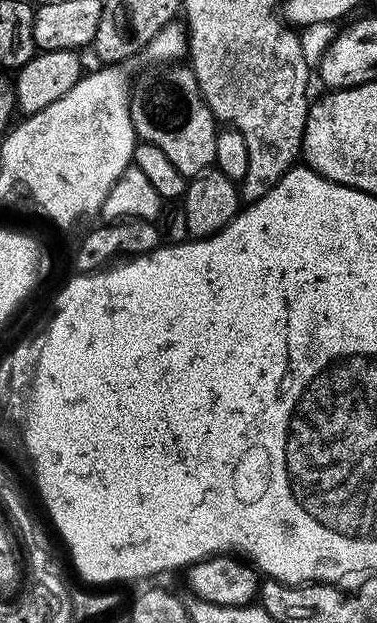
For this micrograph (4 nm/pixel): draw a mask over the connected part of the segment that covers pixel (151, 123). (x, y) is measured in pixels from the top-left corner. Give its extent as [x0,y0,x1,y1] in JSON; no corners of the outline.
[130,62,219,176]

